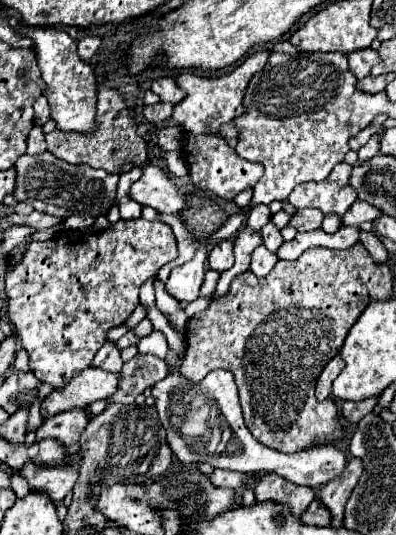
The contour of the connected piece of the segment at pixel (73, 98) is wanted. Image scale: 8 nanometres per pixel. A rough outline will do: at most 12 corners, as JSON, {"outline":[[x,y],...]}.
{"outline":[[60,28],[34,40],[44,96],[62,132],[90,134],[96,78]]}

